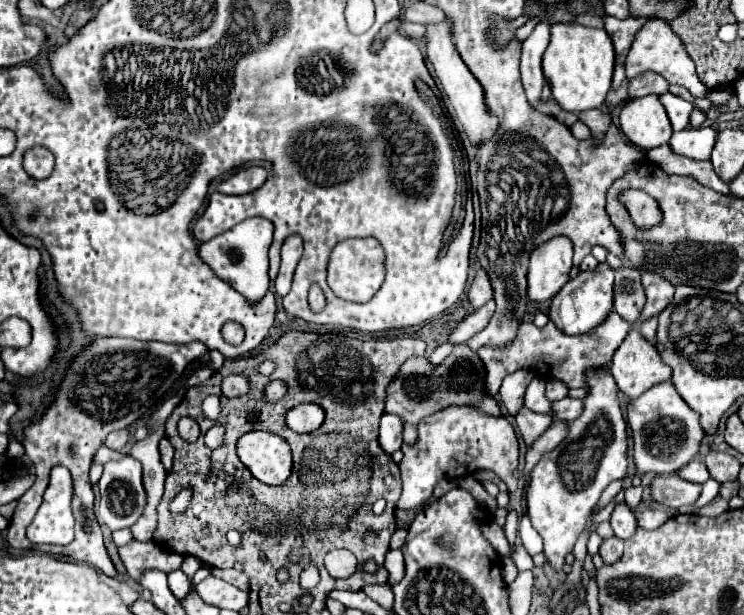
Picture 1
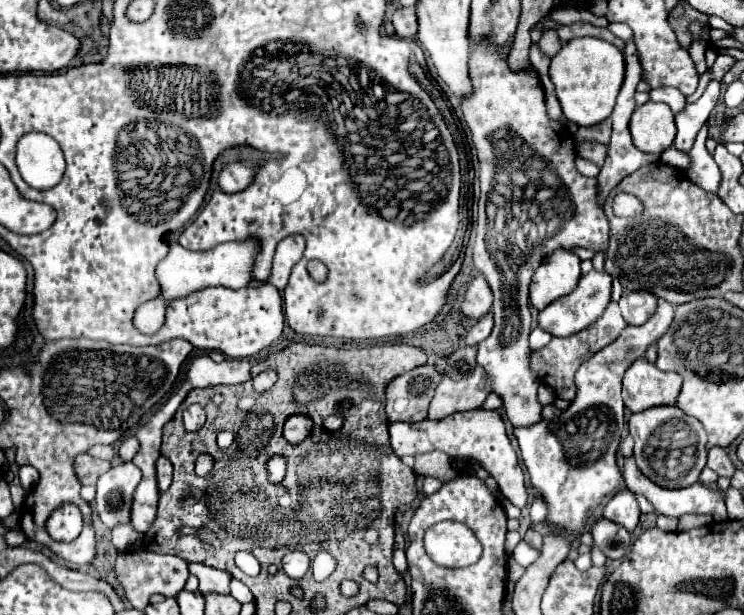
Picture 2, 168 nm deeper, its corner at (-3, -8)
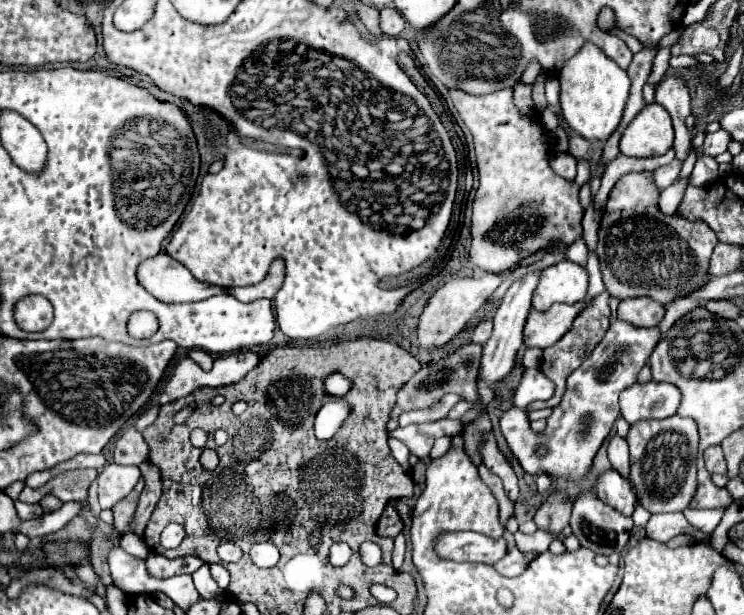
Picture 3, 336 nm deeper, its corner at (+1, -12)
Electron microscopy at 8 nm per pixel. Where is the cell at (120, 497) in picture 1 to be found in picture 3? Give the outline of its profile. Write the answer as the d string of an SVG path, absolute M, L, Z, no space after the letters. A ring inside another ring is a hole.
M107 464L97 482L99 482L99 504L103 510L111 510L119 500L123 500L141 478L141 472L137 466L119 466L119 464Z

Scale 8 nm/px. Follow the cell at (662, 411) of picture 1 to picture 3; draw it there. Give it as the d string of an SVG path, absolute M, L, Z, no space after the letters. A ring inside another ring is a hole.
M681 416L641 420L631 424L625 440L631 452L631 482L635 484L639 502L653 514L685 510L697 488L697 424Z

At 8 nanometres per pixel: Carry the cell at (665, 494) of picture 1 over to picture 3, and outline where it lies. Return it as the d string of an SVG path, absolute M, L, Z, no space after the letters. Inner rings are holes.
M613 436L609 442L609 460L613 464L613 468L617 468L617 472L629 480L629 450L627 450L627 442L619 436Z

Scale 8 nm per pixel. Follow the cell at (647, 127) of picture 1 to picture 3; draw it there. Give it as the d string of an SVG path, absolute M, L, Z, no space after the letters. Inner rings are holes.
M659 104L645 106L625 128L621 154L645 158L661 156L673 146L673 126L667 110Z

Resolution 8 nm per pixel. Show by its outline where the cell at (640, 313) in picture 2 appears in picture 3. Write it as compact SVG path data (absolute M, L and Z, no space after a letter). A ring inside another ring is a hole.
M627 298L619 302L617 318L631 326L657 326L665 314L665 308L649 298Z

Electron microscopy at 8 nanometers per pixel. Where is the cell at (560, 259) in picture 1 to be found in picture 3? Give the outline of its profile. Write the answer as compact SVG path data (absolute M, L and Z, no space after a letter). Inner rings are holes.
M571 260L553 264L541 272L533 292L533 310L547 310L555 302L575 304L587 294L587 270Z

